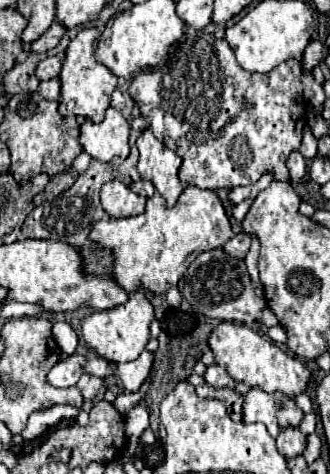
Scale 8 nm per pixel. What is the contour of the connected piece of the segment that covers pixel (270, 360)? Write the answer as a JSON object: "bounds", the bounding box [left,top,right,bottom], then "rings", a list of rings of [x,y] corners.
{"bounds":[208,322,312,398],"rings":[[[220,322],[220,326],[212,330],[208,344],[214,352],[216,364],[226,368],[236,382],[244,382],[250,388],[262,388],[268,394],[284,392],[286,396],[296,398],[298,394],[306,392],[306,386],[312,378],[310,368],[302,360],[288,356],[282,348],[278,348],[274,342],[260,336],[248,326],[240,326],[234,322]]]}

